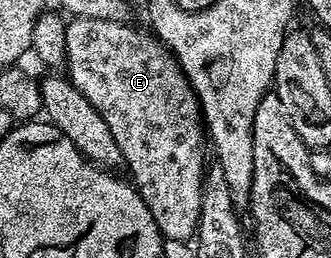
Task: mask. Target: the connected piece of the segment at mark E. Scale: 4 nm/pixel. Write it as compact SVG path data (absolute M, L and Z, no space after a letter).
M72 16L70 20L66 22L66 27L66 76L75 84L77 91L81 91L81 95L85 95L85 99L89 99L89 103L93 103L93 107L97 107L101 119L105 119L105 123L109 126L109 132L113 135L113 139L117 139L117 147L121 147L123 165L125 169L131 172L131 174L129 174L130 180L133 182L135 188L139 190L145 207L149 207L149 211L157 223L161 236L168 242L187 240L187 242L190 242L192 238L196 236L199 227L199 212L201 211L201 199L203 198L203 175L205 172L203 145L205 149L205 122L199 107L199 99L191 89L191 84L187 81L182 67L180 67L178 61L176 61L175 56L171 54L171 50L168 49L158 37L152 35L150 32L144 31L144 33L142 33L141 30L134 29L131 23Z

